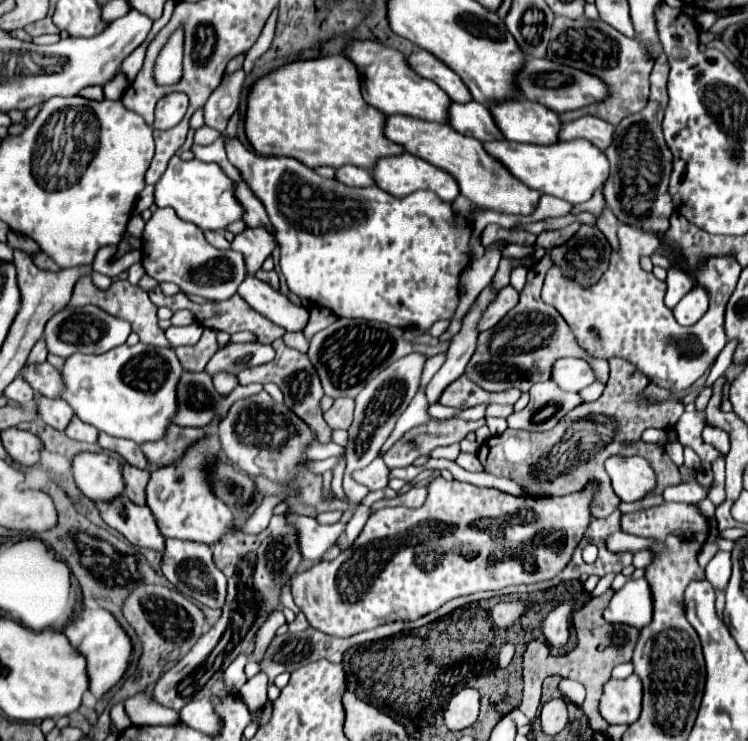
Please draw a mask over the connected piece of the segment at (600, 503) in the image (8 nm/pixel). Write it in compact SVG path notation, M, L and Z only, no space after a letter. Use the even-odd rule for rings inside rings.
M610 359L608 363L610 363L610 379L606 383L604 395L594 403L584 403L576 407L554 429L544 433L506 429L502 435L490 437L486 441L488 455L486 459L482 459L486 473L508 477L524 485L530 493L538 493L538 495L578 493L594 477L598 485L590 505L591 516L594 519L610 515L620 505L620 499L612 491L610 477L604 471L604 461L612 455L648 457L648 461L656 471L660 487L680 483L682 475L678 467L672 463L672 459L668 457L668 453L664 451L664 445L648 445L640 441L640 435L648 427L664 427L664 425L674 427L678 417L684 413L684 401L666 399L666 401L650 403L648 399L642 397L644 389L650 383L650 379L644 373L640 373L632 363L624 359ZM624 441L636 443L636 445L624 447L622 445Z

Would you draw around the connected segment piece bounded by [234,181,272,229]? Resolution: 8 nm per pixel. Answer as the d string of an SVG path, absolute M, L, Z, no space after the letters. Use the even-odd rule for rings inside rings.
M244 181L234 183L234 197L244 209L242 221L246 225L268 225L272 229L272 225L264 213L264 205L260 205L260 201L250 193L250 189L248 189L248 185L244 185Z

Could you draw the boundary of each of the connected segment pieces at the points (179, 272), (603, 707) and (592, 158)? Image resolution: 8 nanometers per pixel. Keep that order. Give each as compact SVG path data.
M156 209L146 223L142 235L142 265L144 271L158 283L176 283L184 293L200 295L210 301L230 299L248 275L240 253L232 249L214 249L206 243L204 233L196 229L196 225L180 221L172 209Z
M630 675L628 679L610 679L604 685L602 697L600 697L600 715L608 723L624 723L630 725L640 715L642 705L642 685L636 675Z
M488 141L484 143L486 153L500 161L516 179L520 179L530 189L536 189L546 195L554 195L568 203L584 203L592 197L596 189L602 189L608 177L608 159L600 149L588 145L588 141L556 141L554 145L532 145L532 143L514 143L514 141Z

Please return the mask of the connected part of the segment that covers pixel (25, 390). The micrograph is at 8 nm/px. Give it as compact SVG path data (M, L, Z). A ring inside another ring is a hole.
M16 377L16 379L6 387L6 391L4 391L4 397L14 399L14 401L20 403L20 405L26 405L26 403L34 401L36 395L38 395L38 393L36 393L36 391L30 391L30 385L28 385L22 377Z

